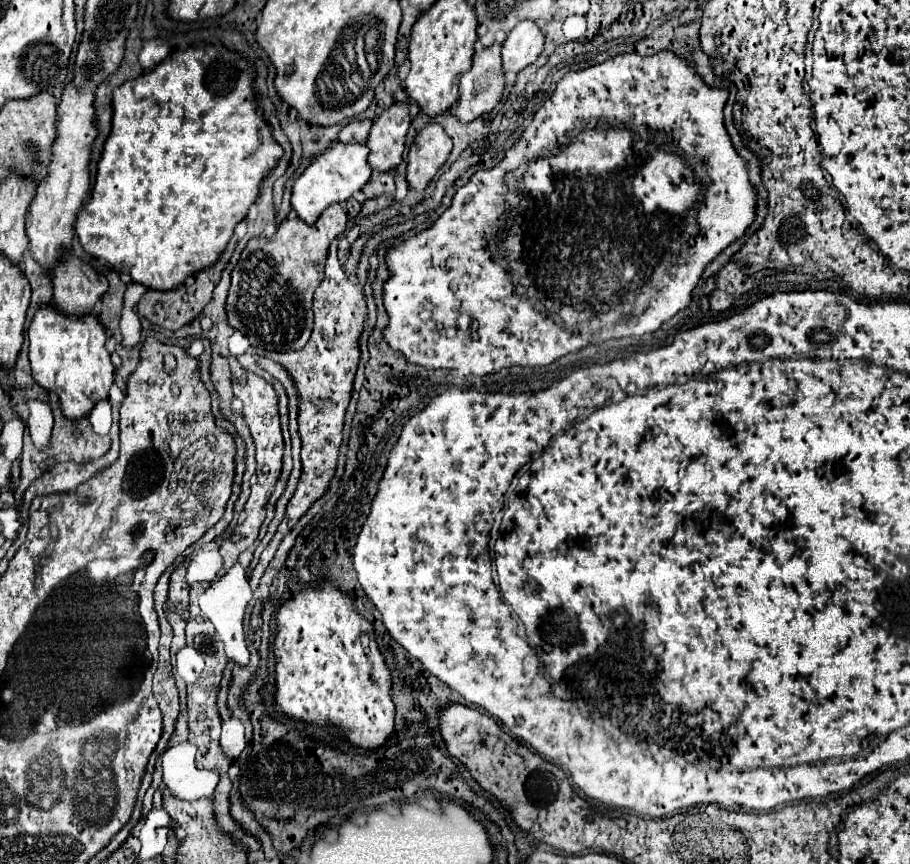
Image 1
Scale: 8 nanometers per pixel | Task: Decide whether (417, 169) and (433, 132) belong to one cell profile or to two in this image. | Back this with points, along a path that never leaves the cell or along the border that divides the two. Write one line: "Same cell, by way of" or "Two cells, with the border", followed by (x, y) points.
Same cell, by way of (426, 165), (433, 145)

